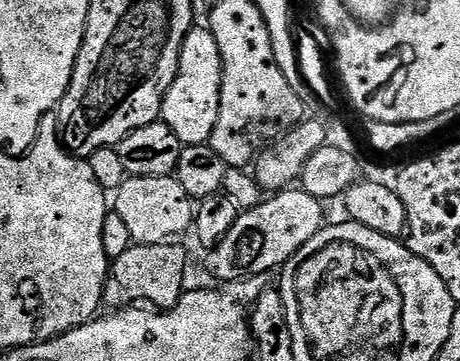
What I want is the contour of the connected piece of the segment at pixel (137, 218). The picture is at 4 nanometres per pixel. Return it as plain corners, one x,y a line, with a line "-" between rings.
177,175
172,176
127,176
125,182
113,193
112,208
124,218
124,222
131,232
134,244
165,244
178,238
181,232
191,231
194,214
196,211
195,201
180,186

